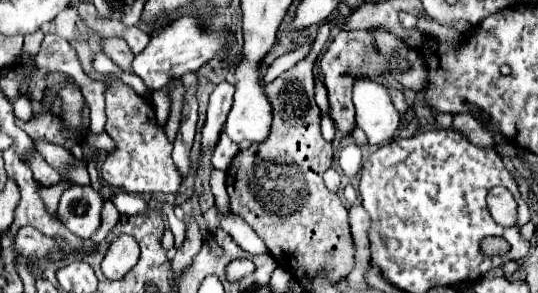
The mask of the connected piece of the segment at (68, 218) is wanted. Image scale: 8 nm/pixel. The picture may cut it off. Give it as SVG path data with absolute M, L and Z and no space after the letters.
M72 185L58 205L58 219L78 237L90 239L100 227L102 197L92 187Z

